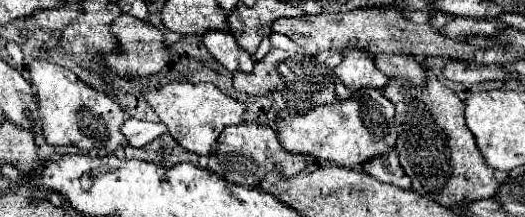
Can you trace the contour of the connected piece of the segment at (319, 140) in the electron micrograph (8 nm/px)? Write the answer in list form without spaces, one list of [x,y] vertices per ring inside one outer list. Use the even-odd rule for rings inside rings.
[[[361,88],[347,100],[313,106],[311,110],[289,114],[287,120],[281,118],[279,138],[287,138],[281,144],[289,152],[309,154],[317,160],[329,160],[343,166],[361,164],[373,156],[387,154],[387,150],[395,146],[397,132],[393,128],[393,116],[395,106],[377,88]]]

